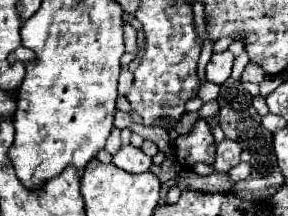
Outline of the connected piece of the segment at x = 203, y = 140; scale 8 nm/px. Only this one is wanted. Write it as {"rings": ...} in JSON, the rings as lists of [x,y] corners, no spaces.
{"rings":[[[199,119],[187,135],[179,135],[173,145],[175,159],[181,167],[191,167],[195,163],[213,165],[215,161],[215,141],[205,119]]]}

